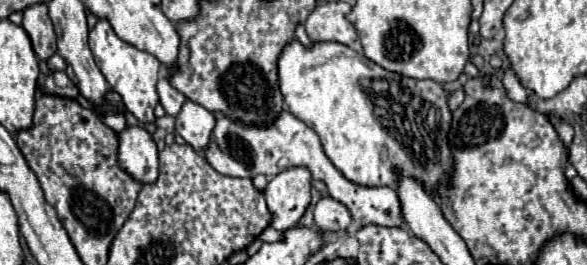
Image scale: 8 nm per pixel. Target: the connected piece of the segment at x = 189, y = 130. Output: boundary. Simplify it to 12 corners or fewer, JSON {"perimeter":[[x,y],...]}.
{"perimeter":[[187,100],[175,132],[197,152],[209,144],[215,116]]}

